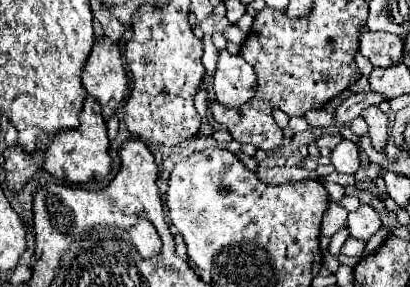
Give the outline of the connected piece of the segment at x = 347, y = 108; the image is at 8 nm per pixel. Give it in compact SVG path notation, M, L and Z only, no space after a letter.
M367 92L367 94L351 94L347 96L337 112L335 112L335 120L337 120L337 126L331 126L327 128L325 132L327 134L337 134L339 132L339 124L349 124L351 120L355 120L357 116L361 116L361 112L367 108L367 106L379 106L381 102L385 102L387 98L383 94L375 94L375 92Z

